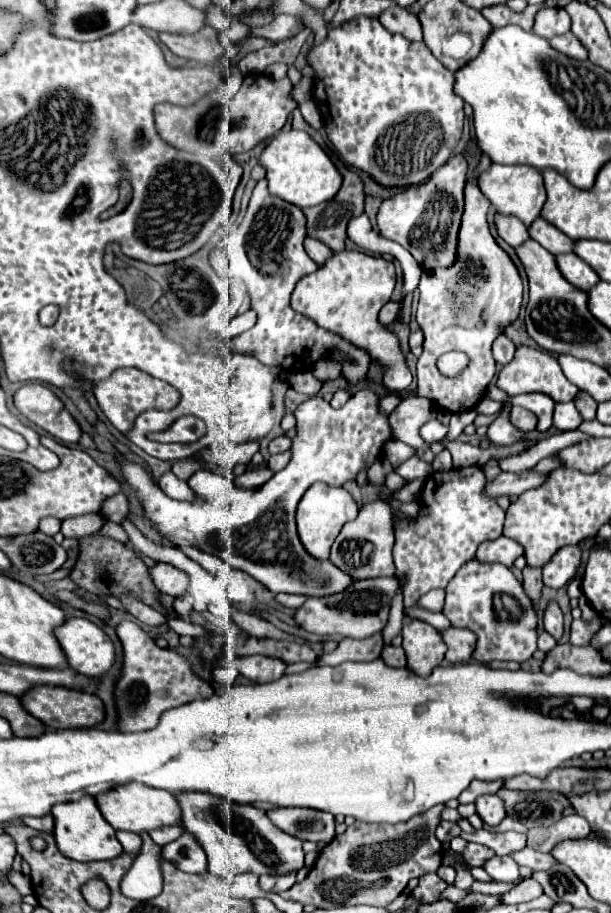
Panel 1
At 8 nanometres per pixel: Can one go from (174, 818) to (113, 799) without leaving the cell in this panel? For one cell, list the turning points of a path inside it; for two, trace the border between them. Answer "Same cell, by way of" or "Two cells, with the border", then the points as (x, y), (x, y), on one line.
Same cell, by way of (139, 814)

